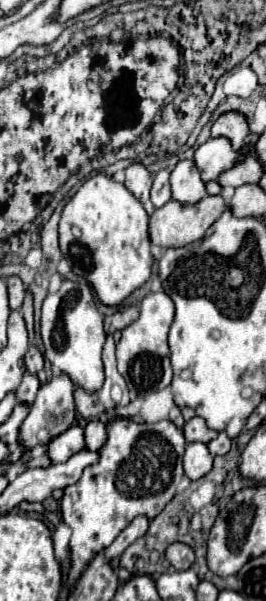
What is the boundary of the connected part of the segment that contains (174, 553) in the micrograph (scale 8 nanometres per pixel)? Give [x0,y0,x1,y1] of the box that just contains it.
[165,544,195,570]

